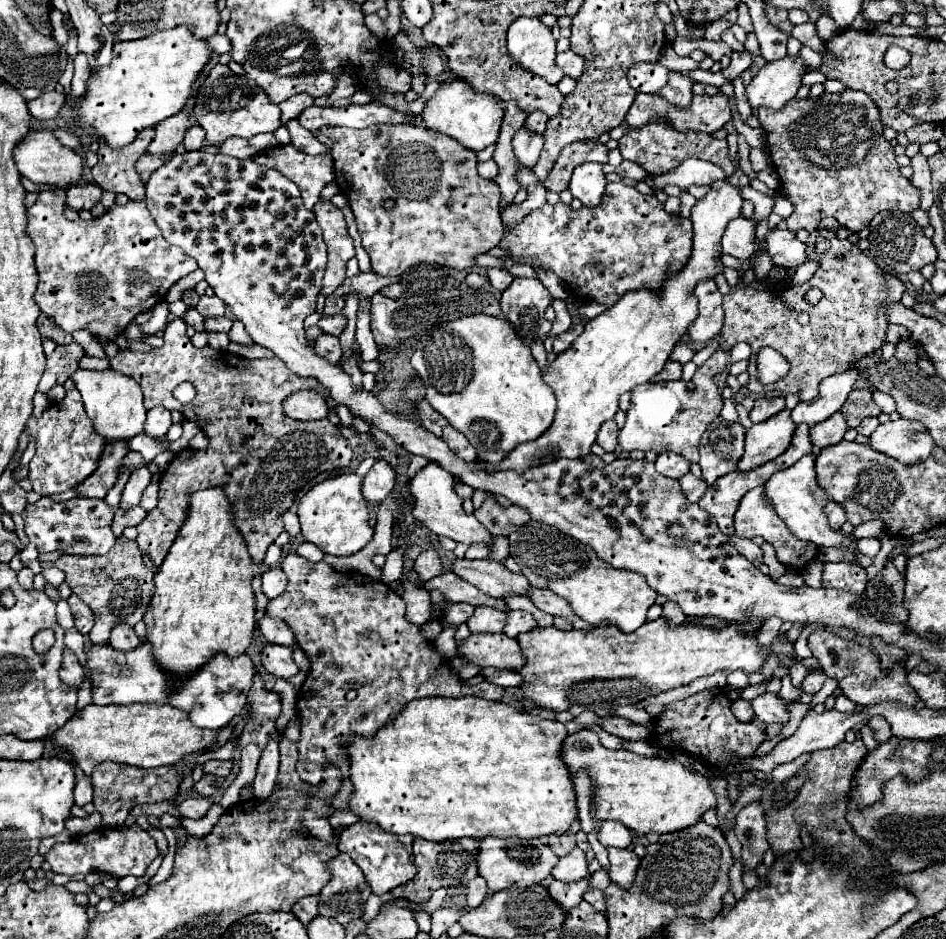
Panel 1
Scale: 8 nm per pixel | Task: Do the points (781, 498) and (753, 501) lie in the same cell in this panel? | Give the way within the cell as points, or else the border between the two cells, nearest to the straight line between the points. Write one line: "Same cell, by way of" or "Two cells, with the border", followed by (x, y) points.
Two cells, with the border (764, 485), (766, 498), (774, 507), (776, 514), (785, 521), (787, 527), (799, 539), (810, 541), (818, 548)

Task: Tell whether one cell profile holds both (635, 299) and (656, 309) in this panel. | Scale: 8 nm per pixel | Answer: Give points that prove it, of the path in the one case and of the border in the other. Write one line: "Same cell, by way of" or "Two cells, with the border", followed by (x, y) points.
Same cell, by way of (648, 300)

